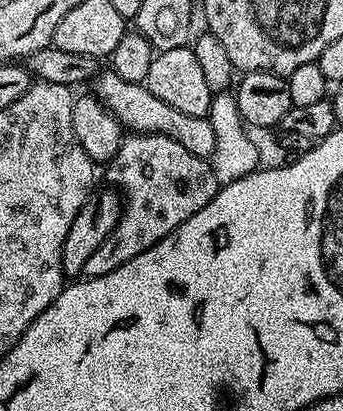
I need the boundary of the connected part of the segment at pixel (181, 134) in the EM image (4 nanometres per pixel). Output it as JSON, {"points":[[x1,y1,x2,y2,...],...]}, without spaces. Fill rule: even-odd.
{"points":[[112,71,98,72,95,78,95,96,102,101,115,115,121,126,133,133,162,133,182,147,187,147,191,155,199,155,209,159,215,151,214,128,211,127,208,117,199,115,183,115,171,103,163,103,163,99,155,99,151,91,143,83,127,83,127,79,119,79]]}

